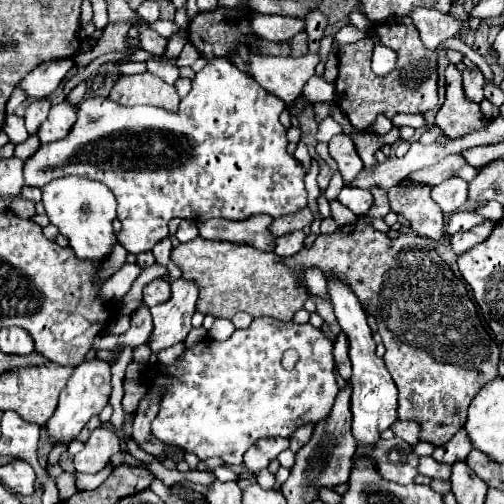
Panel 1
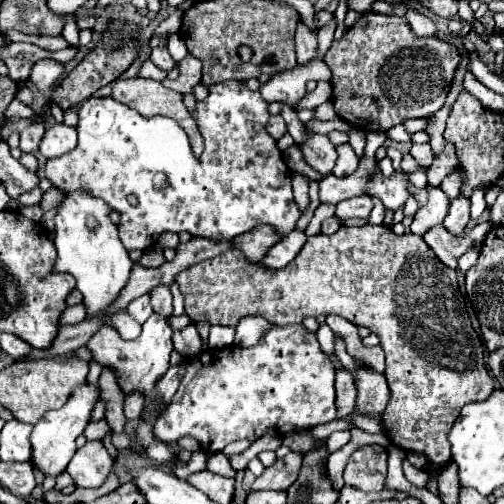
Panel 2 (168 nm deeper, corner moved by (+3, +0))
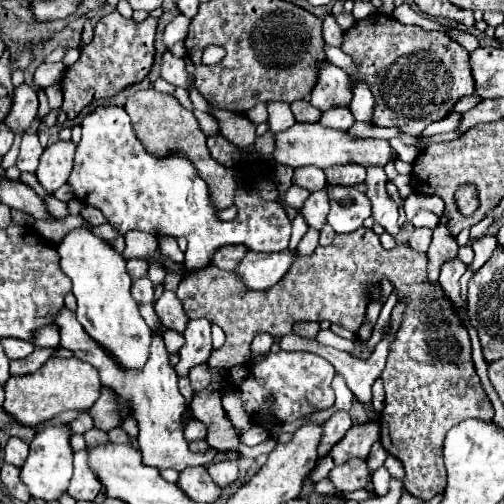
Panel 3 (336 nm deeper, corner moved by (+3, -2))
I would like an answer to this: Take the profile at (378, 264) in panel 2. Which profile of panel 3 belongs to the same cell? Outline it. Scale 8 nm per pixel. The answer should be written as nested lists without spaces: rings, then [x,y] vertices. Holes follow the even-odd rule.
[[[362,226],[352,234],[336,236],[334,242],[326,248],[318,246],[316,252],[308,258],[298,256],[290,272],[276,286],[272,286],[272,290],[264,290],[264,292],[248,290],[234,272],[226,272],[216,266],[206,266],[202,270],[188,272],[182,278],[176,294],[180,302],[184,304],[188,318],[208,318],[212,324],[224,330],[226,344],[222,346],[222,350],[216,350],[210,356],[208,366],[228,370],[232,366],[248,362],[250,344],[256,334],[268,332],[272,336],[286,336],[292,332],[292,324],[298,320],[312,320],[312,322],[328,320],[328,322],[348,328],[350,332],[358,330],[364,324],[364,316],[366,316],[366,298],[362,296],[362,288],[368,282],[382,280],[388,274],[394,288],[398,290],[398,298],[404,298],[408,306],[406,306],[402,326],[394,334],[388,362],[382,372],[382,384],[386,390],[386,406],[380,416],[380,440],[386,452],[396,456],[402,462],[404,472],[406,472],[404,488],[420,500],[430,500],[436,494],[442,494],[446,486],[446,470],[442,462],[442,444],[444,444],[446,432],[466,418],[478,418],[478,420],[490,422],[494,416],[494,408],[488,396],[484,394],[480,386],[480,378],[474,370],[468,330],[460,324],[452,308],[452,302],[446,300],[442,288],[426,280],[426,266],[428,266],[426,254],[412,250],[408,244],[396,246],[394,250],[384,250],[378,236],[370,228]]]

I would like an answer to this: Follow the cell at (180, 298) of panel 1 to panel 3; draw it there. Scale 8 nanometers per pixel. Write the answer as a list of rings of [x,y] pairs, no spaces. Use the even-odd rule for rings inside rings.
[[[66,306],[58,314],[58,318],[54,318],[54,324],[58,324],[58,328],[60,328],[60,346],[68,348],[82,362],[92,364],[98,370],[102,384],[112,388],[114,392],[122,394],[126,398],[126,402],[130,404],[132,414],[140,426],[140,434],[138,434],[136,442],[144,456],[146,466],[152,466],[158,470],[174,468],[178,472],[182,472],[184,468],[204,466],[213,461],[218,453],[214,448],[210,447],[210,450],[205,453],[194,453],[188,450],[188,442],[184,438],[184,422],[182,422],[182,414],[186,410],[186,400],[178,390],[178,376],[176,376],[176,370],[168,364],[168,352],[166,352],[164,340],[160,336],[154,336],[154,340],[152,340],[150,360],[146,362],[144,370],[124,370],[114,362],[114,358],[98,342],[94,342],[86,334],[82,324],[76,320],[76,314],[72,310],[68,310]]]

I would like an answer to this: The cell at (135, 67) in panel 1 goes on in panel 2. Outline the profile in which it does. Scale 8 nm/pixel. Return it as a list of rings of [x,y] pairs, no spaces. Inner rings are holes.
[[[146,60],[146,62],[142,64],[138,76],[142,76],[142,78],[152,78],[152,80],[162,80],[162,78],[166,78],[166,72],[160,70],[158,66],[154,66],[152,60]]]

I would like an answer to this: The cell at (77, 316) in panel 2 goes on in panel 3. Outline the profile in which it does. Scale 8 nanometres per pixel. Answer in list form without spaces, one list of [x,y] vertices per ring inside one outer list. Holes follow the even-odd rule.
[[[56,324],[42,326],[38,332],[34,332],[32,344],[38,346],[38,348],[58,348],[58,344],[60,344],[58,326],[56,326]]]

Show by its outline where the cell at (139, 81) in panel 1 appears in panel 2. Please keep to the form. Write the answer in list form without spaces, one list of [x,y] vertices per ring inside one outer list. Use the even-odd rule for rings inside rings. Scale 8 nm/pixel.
[[[130,78],[130,80],[116,80],[112,84],[112,98],[138,110],[142,116],[162,114],[174,118],[190,136],[190,144],[196,156],[202,154],[204,142],[196,122],[190,118],[190,112],[182,104],[182,94],[162,86],[162,82],[158,80]]]

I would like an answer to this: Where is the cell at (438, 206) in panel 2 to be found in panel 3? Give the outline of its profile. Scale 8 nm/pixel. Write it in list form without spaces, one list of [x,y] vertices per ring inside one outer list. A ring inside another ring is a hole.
[[[416,228],[414,232],[412,232],[412,236],[410,236],[410,246],[414,248],[414,250],[418,250],[418,252],[426,252],[428,250],[428,246],[430,246],[430,238],[432,238],[432,232],[428,230],[428,228]]]

